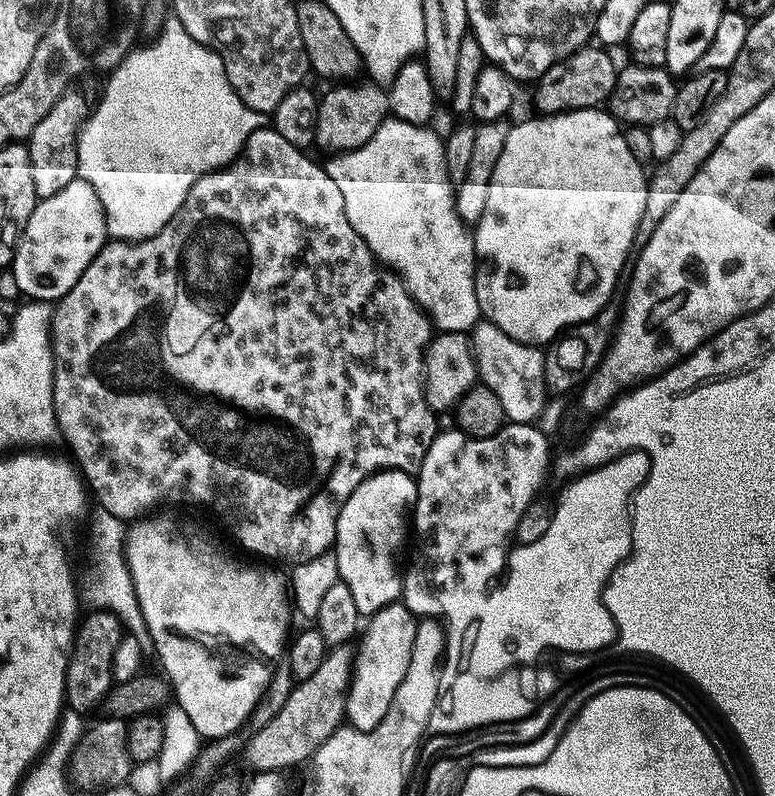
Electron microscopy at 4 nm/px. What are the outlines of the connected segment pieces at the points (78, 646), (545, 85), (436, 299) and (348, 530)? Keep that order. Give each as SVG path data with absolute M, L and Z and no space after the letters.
M92 610L89 616L76 625L76 635L72 637L72 650L68 653L64 698L67 707L73 712L87 714L92 707L99 705L114 683L111 662L122 637L122 625L118 617L109 612Z
M585 46L570 54L562 62L550 66L546 74L535 81L537 113L557 116L560 112L573 112L607 105L616 85L618 64L612 61L613 54L603 47Z
M397 118L386 119L361 148L333 155L326 167L338 190L342 190L350 226L354 226L377 261L399 276L405 290L439 331L468 334L482 320L476 297L476 242L456 209L454 181L448 177L444 157L444 140L430 129Z
M385 468L372 473L360 483L346 498L342 510L338 514L336 527L336 543L334 551L337 556L339 583L350 586L350 595L354 598L354 606L358 606L361 617L370 618L378 610L388 604L397 603L402 596L402 568L396 565L400 556L400 547L404 544L404 535L410 532L410 520L404 515L411 513L416 507L416 482L411 472L400 472L397 468Z

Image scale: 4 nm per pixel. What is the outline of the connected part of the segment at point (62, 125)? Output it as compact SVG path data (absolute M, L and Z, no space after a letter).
M68 90L64 95L50 106L50 114L34 126L32 135L26 141L26 147L30 154L30 174L34 174L34 190L37 197L43 198L50 194L58 194L62 186L66 186L71 180L77 179L78 150L76 142L80 138L80 129L84 127L84 121L90 115L90 103L84 96L79 96L74 90Z

